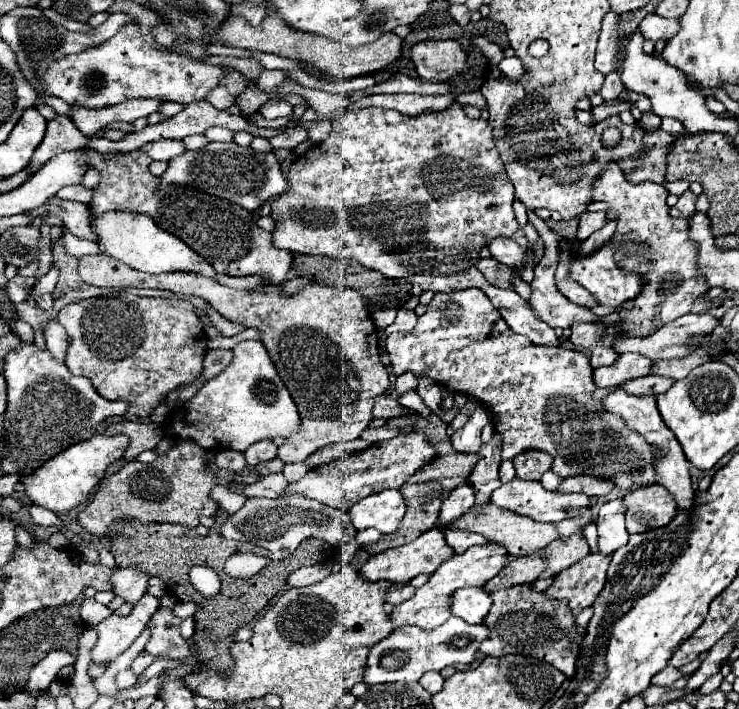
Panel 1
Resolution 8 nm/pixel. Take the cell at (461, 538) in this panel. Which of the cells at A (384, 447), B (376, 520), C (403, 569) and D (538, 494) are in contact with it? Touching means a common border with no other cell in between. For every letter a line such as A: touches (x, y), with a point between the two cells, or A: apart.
A: apart
B: apart
C: touches (448, 543)
D: apart

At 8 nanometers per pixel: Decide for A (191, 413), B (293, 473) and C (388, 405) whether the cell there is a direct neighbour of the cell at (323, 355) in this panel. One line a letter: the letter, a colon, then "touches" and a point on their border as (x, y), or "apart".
A: touches (285, 385)
B: touches (293, 462)
C: touches (374, 402)

